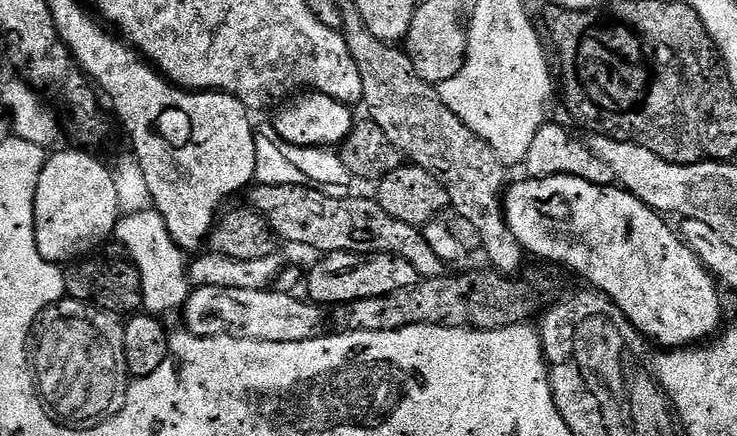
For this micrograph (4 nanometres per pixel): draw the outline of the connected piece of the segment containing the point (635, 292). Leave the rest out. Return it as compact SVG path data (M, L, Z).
M541 176L539 178L523 178L516 185L507 189L506 195L502 200L502 215L507 231L511 239L519 244L525 253L537 256L540 260L549 260L550 263L556 264L561 269L565 269L567 264L573 268L579 268L582 272L590 275L596 284L600 284L603 289L611 292L616 298L616 303L622 310L633 327L638 331L640 336L647 338L653 345L661 344L659 347L664 350L683 350L689 346L699 345L709 338L717 335L716 327L720 324L720 296L716 293L718 284L710 275L707 268L698 259L691 248L682 243L681 237L675 231L672 232L664 225L665 217L661 213L651 209L648 205L641 202L636 196L624 191L619 186L605 186L604 184L592 184L588 180L583 180L577 176Z

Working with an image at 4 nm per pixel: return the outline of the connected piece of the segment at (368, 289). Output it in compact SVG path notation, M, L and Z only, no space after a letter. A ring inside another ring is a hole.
M329 252L321 255L317 260L320 261L309 272L306 272L306 284L308 280L308 293L306 293L306 296L311 303L321 306L329 306L328 304L343 306L362 298L378 298L386 294L394 294L394 290L402 290L406 286L414 286L418 279L416 268L412 264L401 256L393 256L386 253L360 255L358 253Z

